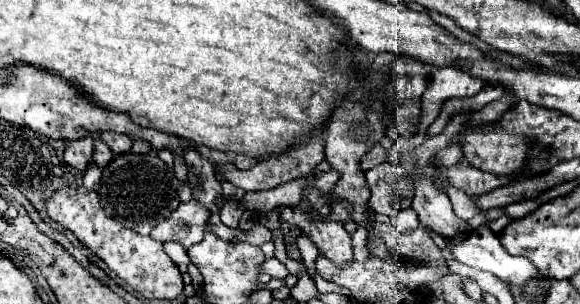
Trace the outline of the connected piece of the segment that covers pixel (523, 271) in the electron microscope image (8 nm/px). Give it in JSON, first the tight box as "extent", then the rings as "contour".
{"extent":[446,224,540,288],"contour":[[[482,224],[480,228],[470,230],[470,236],[464,238],[464,240],[460,240],[460,242],[446,240],[446,248],[450,250],[450,254],[452,254],[454,260],[458,260],[462,264],[468,264],[472,268],[478,268],[478,270],[492,272],[494,276],[498,276],[500,280],[504,280],[506,284],[512,284],[512,286],[520,286],[522,288],[526,282],[532,282],[532,280],[538,280],[540,278],[538,268],[534,264],[530,264],[528,258],[524,258],[524,256],[510,256],[502,248],[500,240],[496,238],[496,234],[490,232],[488,224]]]}

